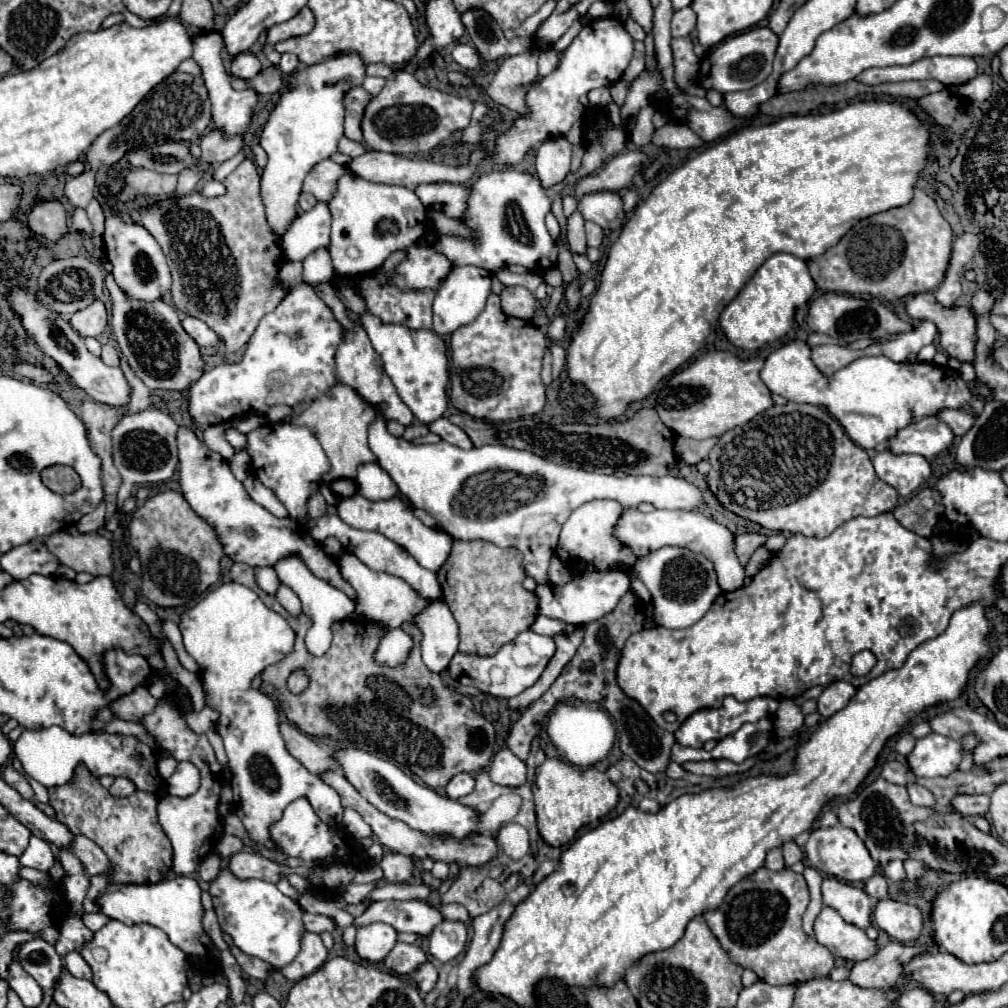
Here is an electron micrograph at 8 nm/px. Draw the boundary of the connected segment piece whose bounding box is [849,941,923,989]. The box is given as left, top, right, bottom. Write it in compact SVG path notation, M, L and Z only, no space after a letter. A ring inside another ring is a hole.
M889 941L887 945L879 947L873 957L855 963L851 967L849 979L859 987L893 987L903 973L903 965L909 963L921 951L923 947L919 947L917 943L903 945L897 941Z

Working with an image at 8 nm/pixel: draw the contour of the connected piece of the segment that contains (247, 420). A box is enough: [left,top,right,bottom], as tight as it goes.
[237,415,265,433]

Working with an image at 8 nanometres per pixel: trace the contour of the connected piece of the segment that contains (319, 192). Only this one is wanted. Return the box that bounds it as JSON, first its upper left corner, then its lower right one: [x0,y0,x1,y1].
[305,159,349,201]

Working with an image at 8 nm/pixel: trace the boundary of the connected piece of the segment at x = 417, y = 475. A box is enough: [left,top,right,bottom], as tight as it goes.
[369,411,703,585]

